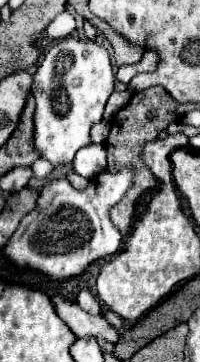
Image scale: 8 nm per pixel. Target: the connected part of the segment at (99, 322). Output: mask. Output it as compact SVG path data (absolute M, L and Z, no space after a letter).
M52 297L56 305L56 313L64 319L66 325L76 333L76 337L94 337L94 339L106 339L110 343L120 341L120 333L102 317L102 315L88 315L82 311L76 303L68 303L60 297Z

